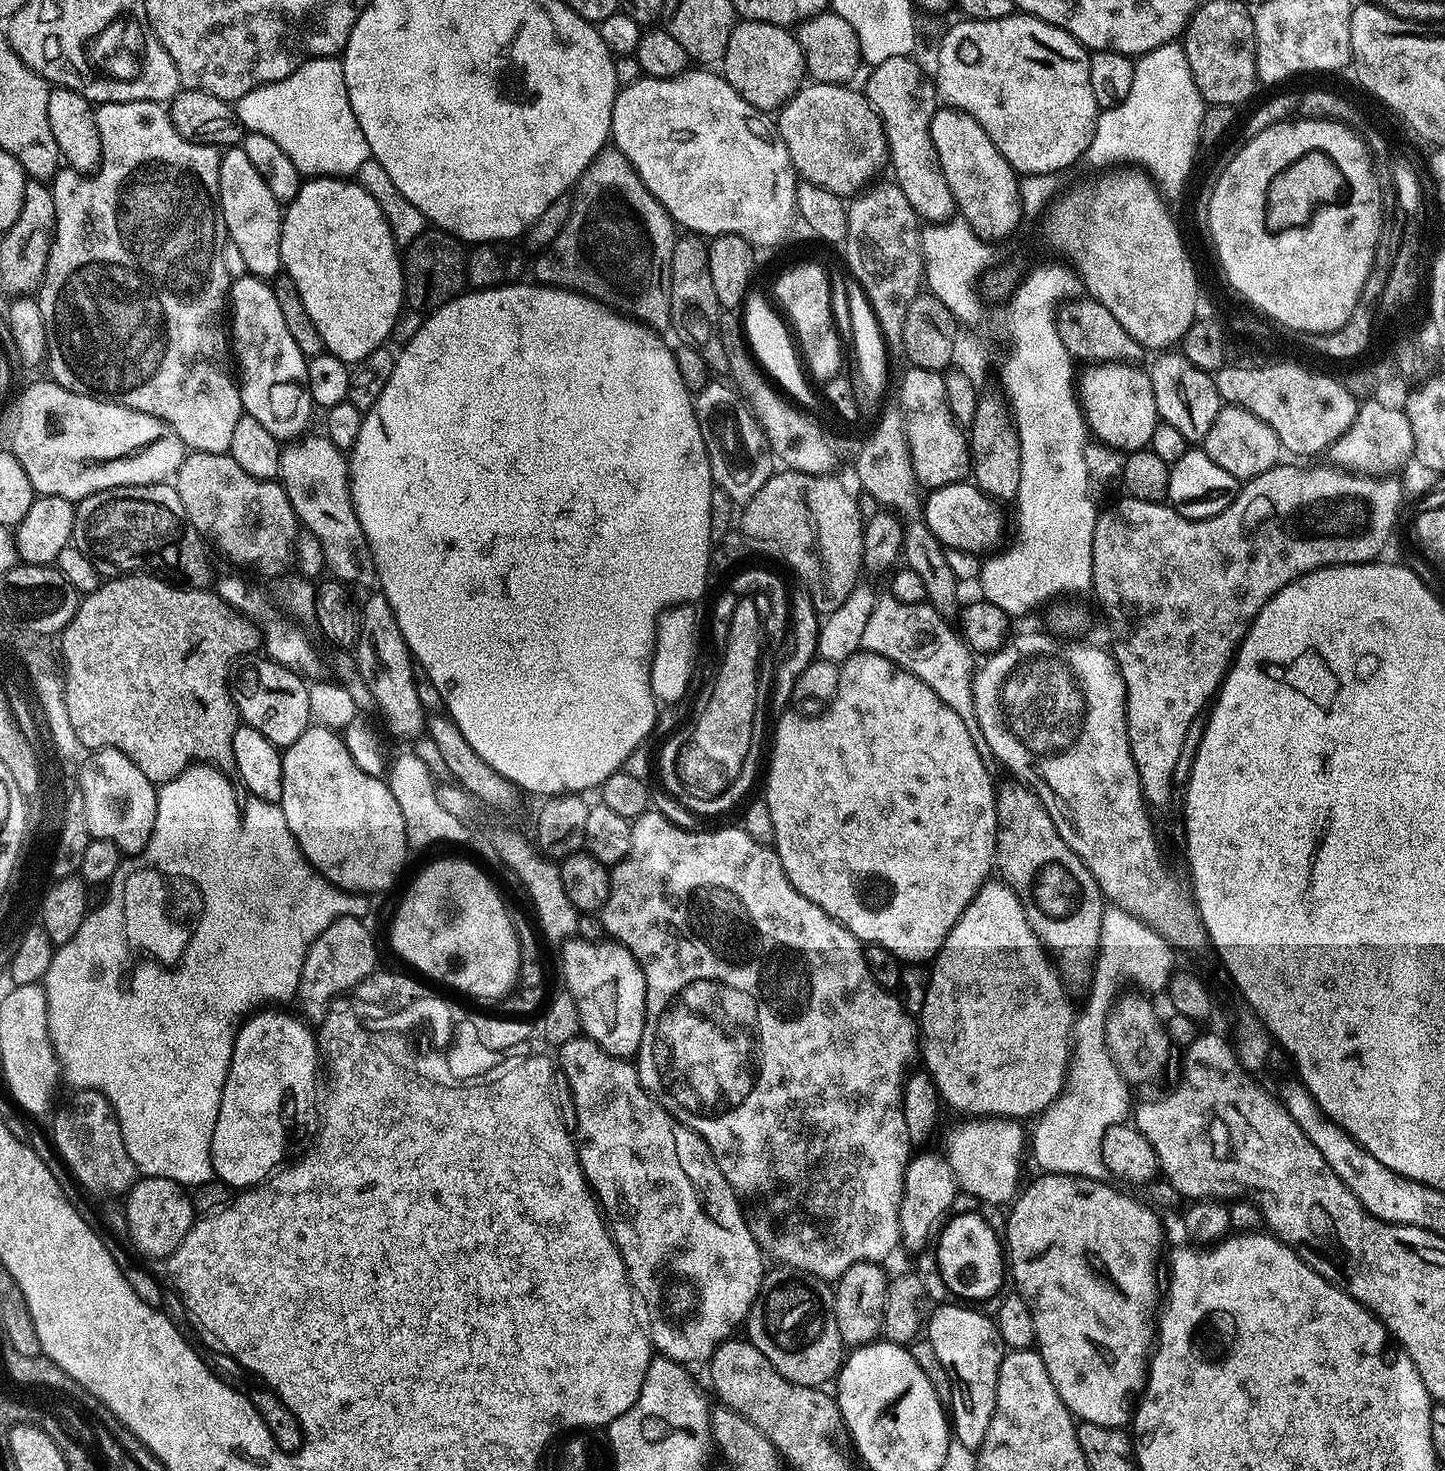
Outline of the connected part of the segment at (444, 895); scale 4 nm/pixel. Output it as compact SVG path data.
M436 860L413 878L392 920L392 948L422 975L480 1000L499 1001L518 984L520 947L510 911L491 878L468 860Z

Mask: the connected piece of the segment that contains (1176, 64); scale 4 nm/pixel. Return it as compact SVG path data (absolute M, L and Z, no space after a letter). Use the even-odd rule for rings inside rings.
M1183 43L1163 44L1145 52L1135 61L1134 83L1130 94L1118 106L1105 108L1097 115L1094 138L1086 156L1096 164L1110 160L1129 162L1144 167L1149 175L1158 181L1158 187L1165 197L1180 196L1184 187L1189 187L1188 175L1192 176L1197 162L1197 148L1201 142L1201 128L1206 124L1206 105L1198 86L1194 86L1194 74L1190 74L1190 62L1186 62Z

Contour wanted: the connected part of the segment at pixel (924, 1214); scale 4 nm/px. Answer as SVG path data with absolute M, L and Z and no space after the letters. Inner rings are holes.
M913 1155L909 1159L908 1169L904 1175L904 1189L900 1203L900 1244L902 1248L912 1252L911 1254L925 1251L933 1239L934 1229L941 1223L940 1216L947 1217L949 1215L951 1203L957 1198L956 1179L943 1155ZM928 1239L930 1239L929 1244Z

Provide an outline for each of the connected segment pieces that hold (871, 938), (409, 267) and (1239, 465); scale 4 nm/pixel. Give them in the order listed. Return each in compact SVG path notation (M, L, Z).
M867 651L855 652L852 657L844 661L840 665L840 681L838 682L838 690L834 699L827 701L825 712L820 712L817 716L803 716L800 712L792 712L788 710L783 713L784 716L776 724L776 737L772 740L772 765L768 768L768 785L762 792L762 799L770 806L770 819L774 822L774 838L776 843L774 850L778 854L778 858L782 862L782 870L786 870L786 878L790 878L790 882L794 886L794 890L798 890L798 894L802 894L802 898L810 898L810 902L814 902L814 906L818 906L822 910L826 910L826 914L830 914L830 918L834 918L843 928L850 930L850 934L854 934L857 940L864 944L877 944L878 946L886 946L886 950L890 950L890 954L897 956L900 961L908 964L924 964L931 961L940 953L940 948L946 942L946 938L950 934L950 930L954 930L954 926L958 922L958 918L962 918L962 914L966 910L966 906L970 906L970 902L978 894L978 890L983 884L989 883L990 877L994 872L994 861L996 859L996 790L997 785L992 784L992 776L988 773L989 765L979 756L979 752L974 741L970 738L970 733L966 730L965 723L950 706L946 706L945 702L939 700L938 695L934 694L934 690L922 682L913 673L908 672L904 668L900 668L894 661L888 660L886 657Z
M425 230L402 252L404 298L409 309L421 314L441 308L447 300L461 295L466 288L466 248L450 232Z
M1235 406L1221 407L1202 447L1210 462L1218 462L1218 466L1222 466L1226 474L1234 474L1234 478L1241 482L1250 481L1258 474L1275 468L1282 456L1278 434L1274 434L1274 430L1270 430L1270 426L1262 422L1262 418L1250 414L1250 410Z

